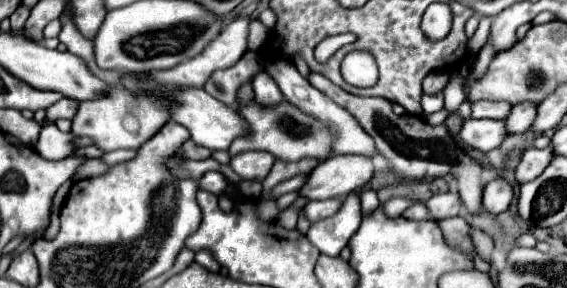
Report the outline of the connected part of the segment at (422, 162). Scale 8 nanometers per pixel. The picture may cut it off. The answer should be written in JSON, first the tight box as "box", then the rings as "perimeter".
{"box":[307,72,483,214],"perimeter":[[[309,72],[307,80],[315,88],[319,88],[323,94],[327,94],[333,102],[337,102],[341,108],[345,108],[349,114],[353,114],[357,118],[359,126],[373,138],[377,152],[393,162],[397,176],[401,176],[401,178],[425,178],[425,176],[451,174],[451,176],[455,176],[455,180],[459,184],[459,194],[461,194],[463,204],[467,206],[467,210],[471,214],[481,214],[483,212],[483,204],[481,204],[481,196],[483,196],[481,172],[483,172],[483,166],[477,160],[473,160],[471,156],[467,156],[455,144],[455,140],[451,138],[445,124],[431,126],[417,114],[397,116],[393,112],[389,100],[349,94],[343,88],[335,86],[327,76],[317,74],[317,72]]]}

